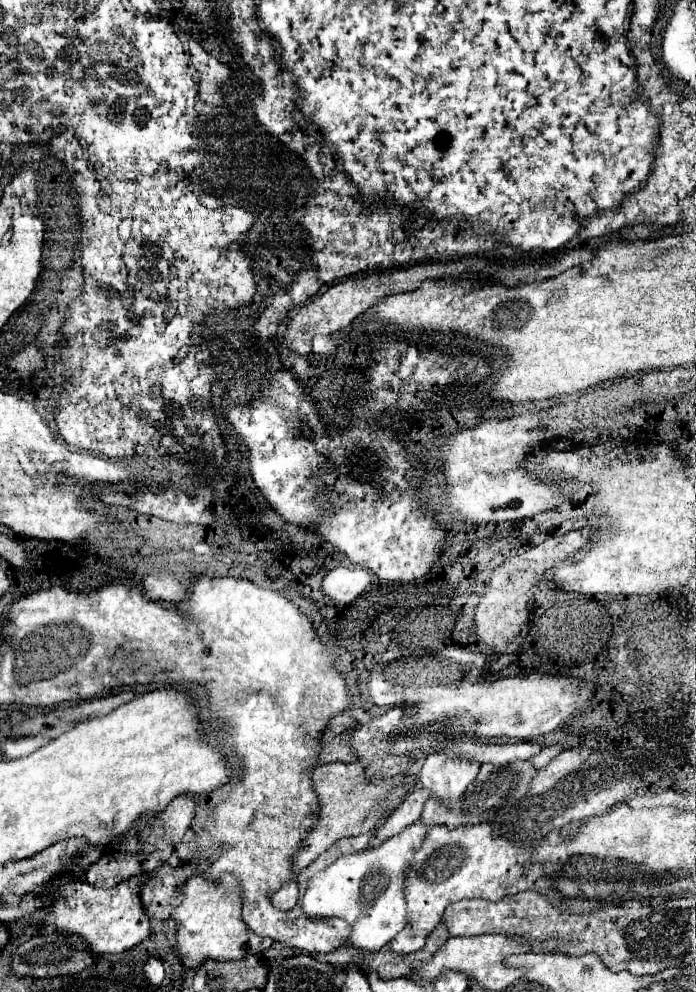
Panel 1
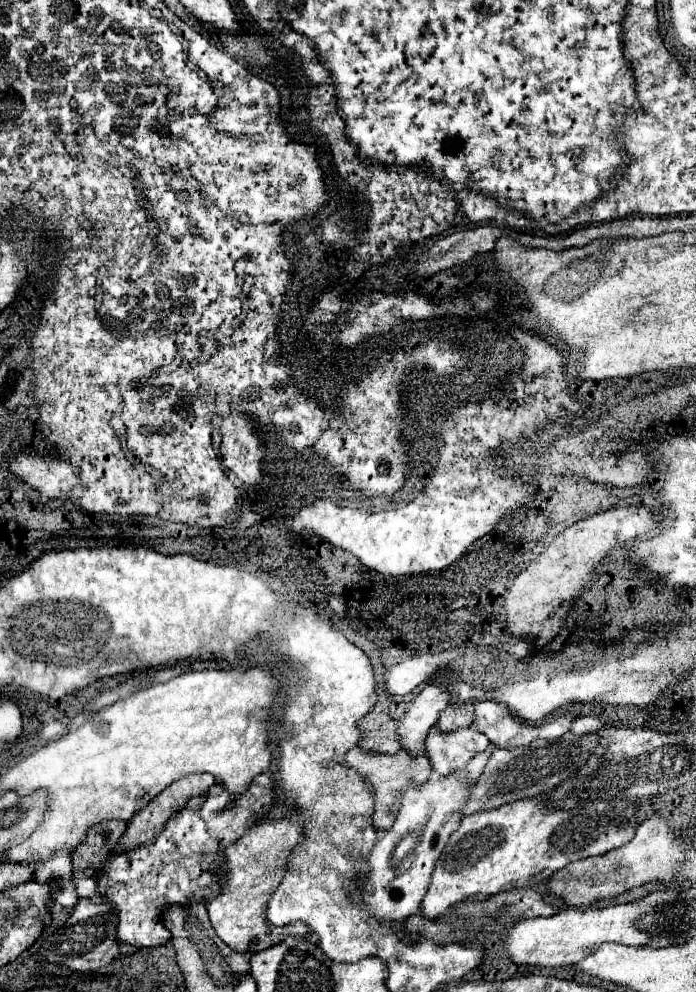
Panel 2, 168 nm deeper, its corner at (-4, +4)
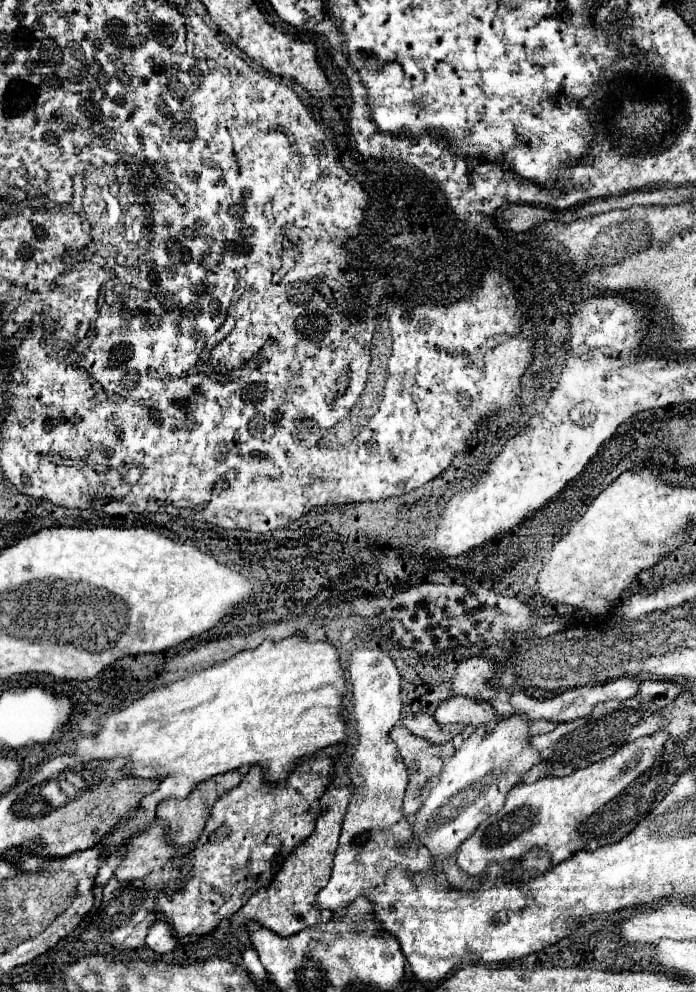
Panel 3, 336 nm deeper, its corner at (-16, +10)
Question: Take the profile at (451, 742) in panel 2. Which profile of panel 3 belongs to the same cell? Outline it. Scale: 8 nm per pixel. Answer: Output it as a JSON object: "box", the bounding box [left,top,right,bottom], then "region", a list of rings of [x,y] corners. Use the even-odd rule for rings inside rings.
{"box":[434,696,496,728],"region":[[[450,696],[446,698],[436,714],[434,714],[438,724],[450,724],[450,722],[458,722],[470,728],[488,724],[488,726],[496,726],[496,714],[492,710],[492,706],[484,700],[476,700],[476,698],[466,698],[466,696]]]}

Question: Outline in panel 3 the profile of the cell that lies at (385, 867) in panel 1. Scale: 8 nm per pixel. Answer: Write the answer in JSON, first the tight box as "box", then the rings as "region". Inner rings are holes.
{"box":[412,716,540,866],"region":[[[524,716],[498,718],[492,732],[486,732],[486,726],[476,728],[446,762],[438,784],[424,798],[418,820],[412,824],[414,838],[432,852],[438,866],[472,836],[484,818],[494,816],[494,812],[504,806],[508,792],[518,784],[524,772],[540,762],[536,748],[528,744],[530,738],[530,720],[524,720]]]}

